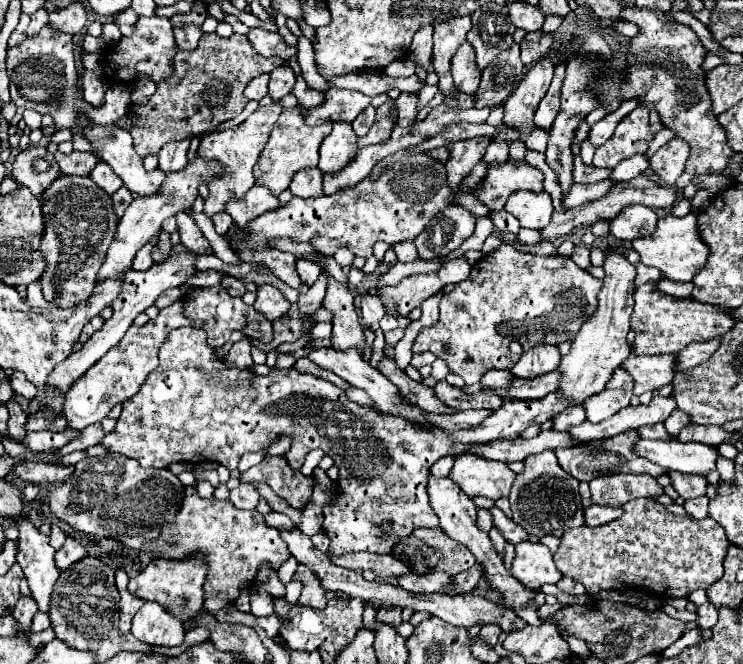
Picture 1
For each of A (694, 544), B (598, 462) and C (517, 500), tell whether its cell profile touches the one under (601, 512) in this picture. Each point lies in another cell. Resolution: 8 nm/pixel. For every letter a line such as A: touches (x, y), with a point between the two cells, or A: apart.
A: touches (606, 522)
B: apart
C: touches (584, 516)

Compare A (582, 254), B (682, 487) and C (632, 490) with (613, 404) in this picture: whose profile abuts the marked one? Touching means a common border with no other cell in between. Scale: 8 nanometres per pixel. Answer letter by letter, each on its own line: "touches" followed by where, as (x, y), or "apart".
A: apart
B: apart
C: apart

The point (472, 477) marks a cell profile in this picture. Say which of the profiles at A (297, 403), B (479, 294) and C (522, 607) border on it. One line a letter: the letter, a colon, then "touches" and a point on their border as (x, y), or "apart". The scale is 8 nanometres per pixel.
A: touches (462, 454)
B: apart
C: touches (459, 487)

